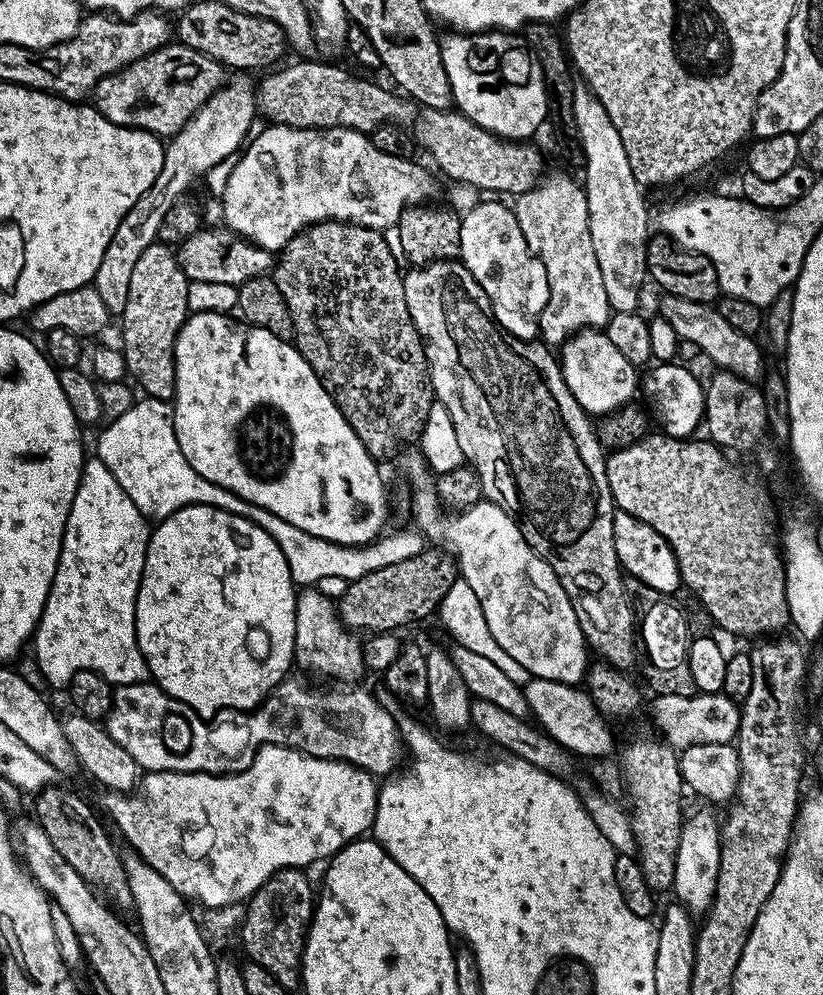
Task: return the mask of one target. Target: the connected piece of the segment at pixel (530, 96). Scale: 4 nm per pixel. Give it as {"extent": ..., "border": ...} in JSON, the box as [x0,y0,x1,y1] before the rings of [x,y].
{"extent":[440,30,548,142],"border":[[[493,30],[490,32],[477,32],[475,34],[448,34],[452,36],[443,37],[442,43],[440,45],[441,48],[441,56],[442,56],[442,64],[445,66],[446,76],[450,78],[450,90],[452,91],[452,103],[459,110],[459,112],[464,115],[466,118],[470,118],[474,123],[478,126],[482,126],[486,131],[492,132],[495,136],[501,136],[504,140],[515,140],[517,142],[528,142],[533,139],[532,135],[535,134],[536,131],[539,130],[540,127],[545,127],[547,118],[548,118],[548,99],[546,98],[546,94],[544,93],[544,83],[542,82],[542,70],[538,66],[538,58],[534,58],[534,54],[532,53],[531,46],[528,45],[527,39],[523,35],[513,34],[510,32],[502,32],[499,30]]]}

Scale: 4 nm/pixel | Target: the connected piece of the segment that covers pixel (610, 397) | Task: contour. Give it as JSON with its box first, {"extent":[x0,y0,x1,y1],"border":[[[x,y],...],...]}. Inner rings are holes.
{"extent":[558,328,637,418],"border":[[[586,328],[582,332],[577,332],[571,340],[564,341],[562,351],[564,351],[564,353],[559,353],[558,359],[560,362],[560,369],[564,372],[564,381],[566,382],[566,386],[570,390],[570,394],[574,394],[574,398],[577,402],[584,407],[584,411],[591,414],[593,417],[600,418],[605,414],[615,413],[631,401],[628,399],[630,399],[635,392],[637,395],[637,365],[631,364],[631,362],[615,348],[614,342],[610,342],[607,331],[597,330],[595,328]]]}

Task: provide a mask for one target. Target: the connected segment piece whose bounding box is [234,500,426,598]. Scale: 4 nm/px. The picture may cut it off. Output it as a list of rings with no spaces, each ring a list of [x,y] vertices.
[[[245,500],[239,501],[234,510],[242,518],[246,518],[262,530],[266,530],[266,534],[270,534],[270,538],[274,538],[274,542],[278,542],[278,546],[290,566],[293,584],[297,586],[318,585],[319,592],[329,598],[339,598],[347,590],[349,582],[360,579],[372,571],[384,568],[384,566],[412,558],[426,546],[423,535],[412,528],[394,534],[381,535],[371,545],[343,545],[326,538],[318,538],[314,534],[306,534],[306,530],[298,530],[298,526],[290,526],[290,522],[278,518],[278,514],[270,514],[270,510],[266,510],[262,506],[254,506]]]

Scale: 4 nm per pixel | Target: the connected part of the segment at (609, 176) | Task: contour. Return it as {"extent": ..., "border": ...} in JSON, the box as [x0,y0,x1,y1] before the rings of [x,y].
{"extent":[574,86,648,312],"border":[[[577,86],[574,90],[574,122],[576,123],[576,140],[584,151],[584,180],[582,187],[588,221],[590,222],[590,242],[594,242],[594,258],[598,258],[598,270],[602,270],[602,286],[606,286],[606,298],[612,312],[635,312],[641,306],[640,291],[644,288],[644,280],[648,274],[648,204],[644,201],[645,189],[634,178],[634,170],[630,170],[630,158],[626,158],[626,146],[622,146],[622,138],[618,130],[614,130],[614,122],[610,122],[610,114],[606,114],[606,106],[598,102],[587,86]]]}

